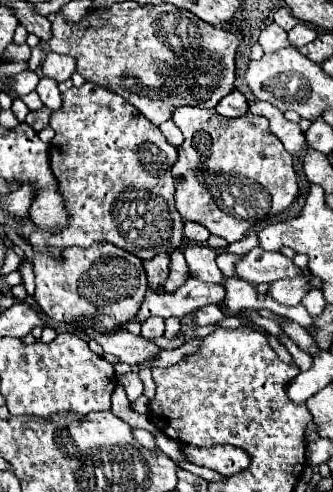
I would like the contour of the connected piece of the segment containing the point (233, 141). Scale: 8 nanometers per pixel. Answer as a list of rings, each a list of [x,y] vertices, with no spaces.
[[[185,105],[173,113],[173,121],[185,135],[185,141],[177,149],[179,157],[173,163],[173,179],[177,187],[175,205],[185,221],[195,221],[207,227],[209,233],[223,237],[227,243],[235,243],[245,237],[245,233],[255,221],[285,211],[297,197],[297,177],[293,169],[293,159],[285,151],[283,143],[269,131],[269,121],[265,117],[247,113],[245,117],[225,119],[219,117],[219,113],[215,111],[209,113],[199,107]]]

